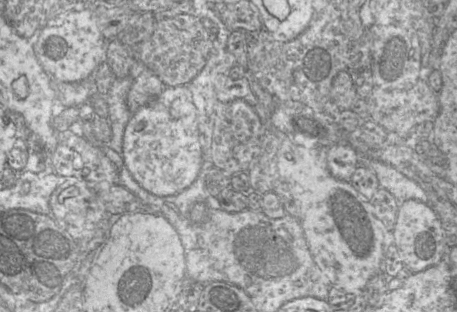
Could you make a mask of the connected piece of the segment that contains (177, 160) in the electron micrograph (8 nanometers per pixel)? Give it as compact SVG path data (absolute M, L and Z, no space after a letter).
M188 86L165 87L158 96L131 115L124 130L121 155L136 182L153 195L175 195L196 180L203 152L197 109Z

